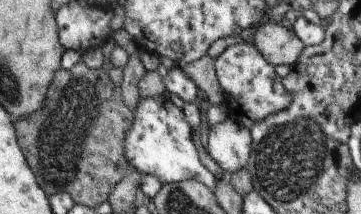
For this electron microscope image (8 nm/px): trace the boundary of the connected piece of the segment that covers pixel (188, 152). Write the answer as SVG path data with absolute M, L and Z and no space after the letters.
M167 94L148 98L140 97L134 109L134 119L130 124L129 131L126 131L125 143L122 150L124 151L127 164L130 164L134 170L136 169L142 177L149 174L154 176L160 185L163 185L171 183L172 179L179 174L186 177L185 179L195 180L206 185L214 191L217 179L201 164L197 147L193 144L193 135L194 132L191 129L189 121L187 121L187 117L183 114L183 110L177 108Z

